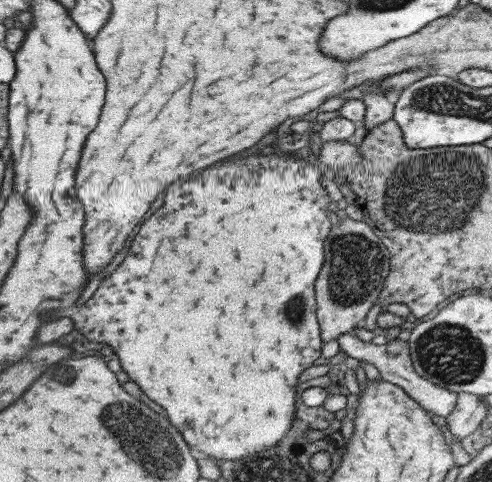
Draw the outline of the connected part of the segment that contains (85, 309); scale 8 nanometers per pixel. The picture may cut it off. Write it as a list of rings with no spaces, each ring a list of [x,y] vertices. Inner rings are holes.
[[[273,148],[268,155],[249,154],[243,158],[225,158],[201,170],[201,174],[193,178],[193,174],[173,181],[165,190],[165,200],[159,210],[155,210],[147,220],[139,226],[135,240],[131,242],[123,262],[98,284],[93,295],[81,306],[59,309],[57,316],[67,316],[73,322],[73,329],[81,333],[89,342],[101,343],[111,346],[117,354],[123,372],[135,382],[147,398],[159,404],[171,426],[183,436],[185,444],[199,450],[205,458],[217,460],[241,460],[247,456],[247,463],[251,462],[249,454],[263,452],[273,448],[283,436],[291,429],[295,420],[295,384],[303,370],[321,356],[319,349],[322,346],[320,329],[315,320],[315,298],[313,298],[313,280],[321,270],[324,252],[323,243],[331,224],[326,217],[329,197],[320,179],[325,170],[319,166],[307,163],[306,159],[298,159],[294,154],[284,154]],[[185,420],[191,420],[191,428],[185,428]]]

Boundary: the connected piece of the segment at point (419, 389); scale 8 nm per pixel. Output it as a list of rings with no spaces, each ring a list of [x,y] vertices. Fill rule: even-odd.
[[[358,324],[348,332],[337,337],[339,350],[344,351],[346,356],[357,359],[357,361],[373,365],[377,368],[380,378],[383,381],[399,386],[407,396],[410,396],[416,403],[419,403],[419,406],[423,407],[429,414],[436,414],[444,418],[447,417],[451,413],[451,409],[455,408],[456,393],[449,392],[449,390],[445,390],[445,388],[438,387],[432,382],[421,378],[413,370],[411,358],[409,357],[408,344],[405,341],[395,338],[385,347],[373,345],[370,342],[357,339],[355,333],[361,326],[362,324]]]

